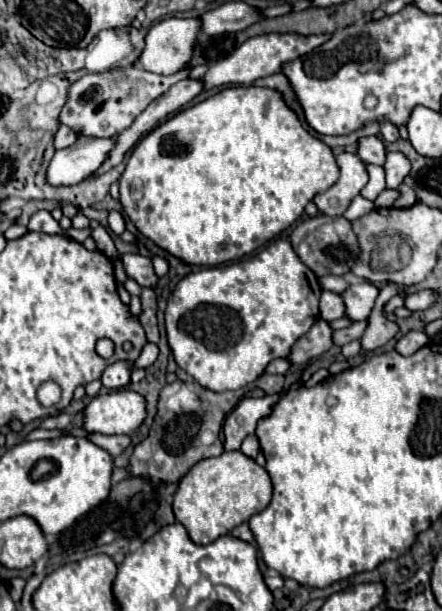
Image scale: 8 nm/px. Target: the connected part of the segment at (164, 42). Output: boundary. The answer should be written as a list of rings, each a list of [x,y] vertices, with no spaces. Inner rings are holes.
[[[168,18],[168,20],[162,20],[158,24],[154,24],[150,30],[148,30],[148,36],[146,36],[146,48],[140,56],[140,64],[150,70],[150,72],[156,72],[156,74],[162,74],[162,76],[170,76],[170,74],[176,74],[180,72],[186,64],[190,64],[192,60],[192,52],[196,48],[196,42],[198,42],[198,36],[202,32],[202,22],[200,18]]]

